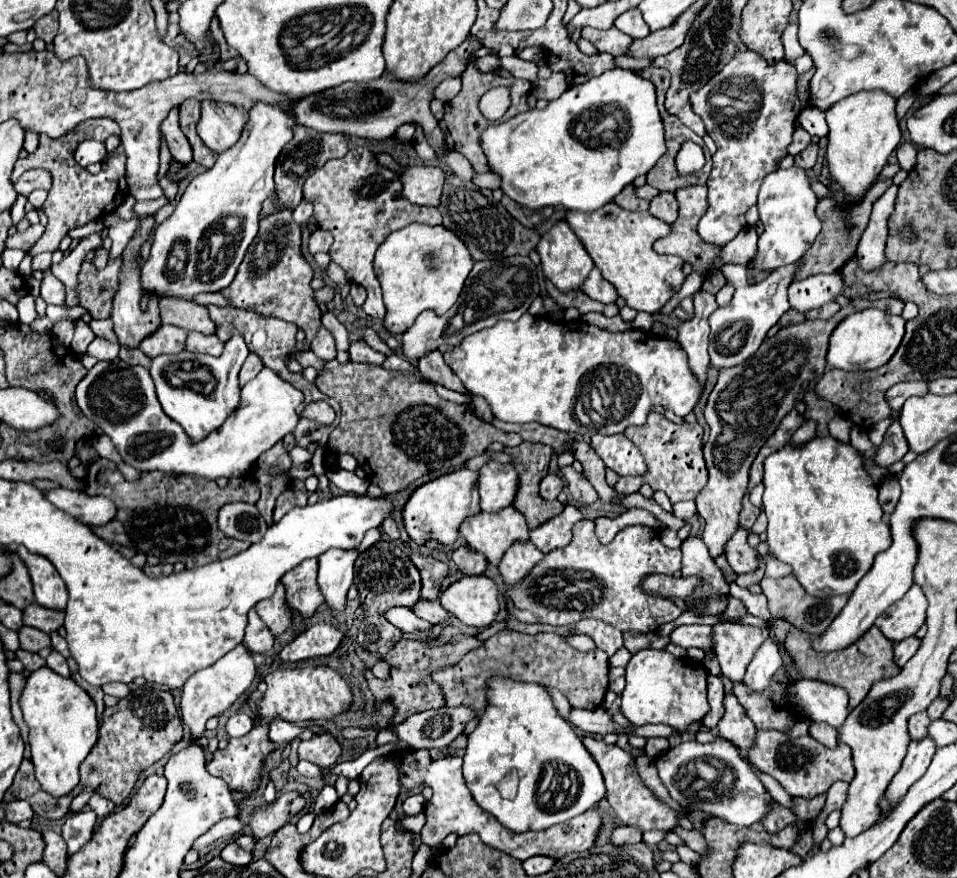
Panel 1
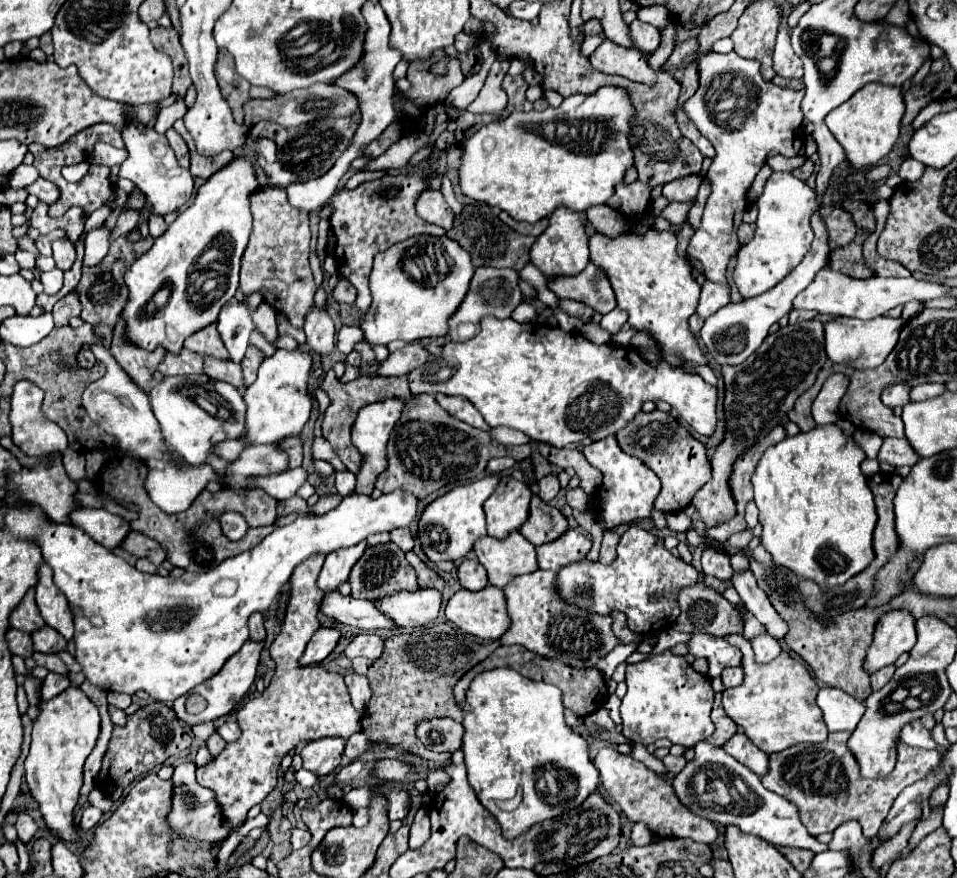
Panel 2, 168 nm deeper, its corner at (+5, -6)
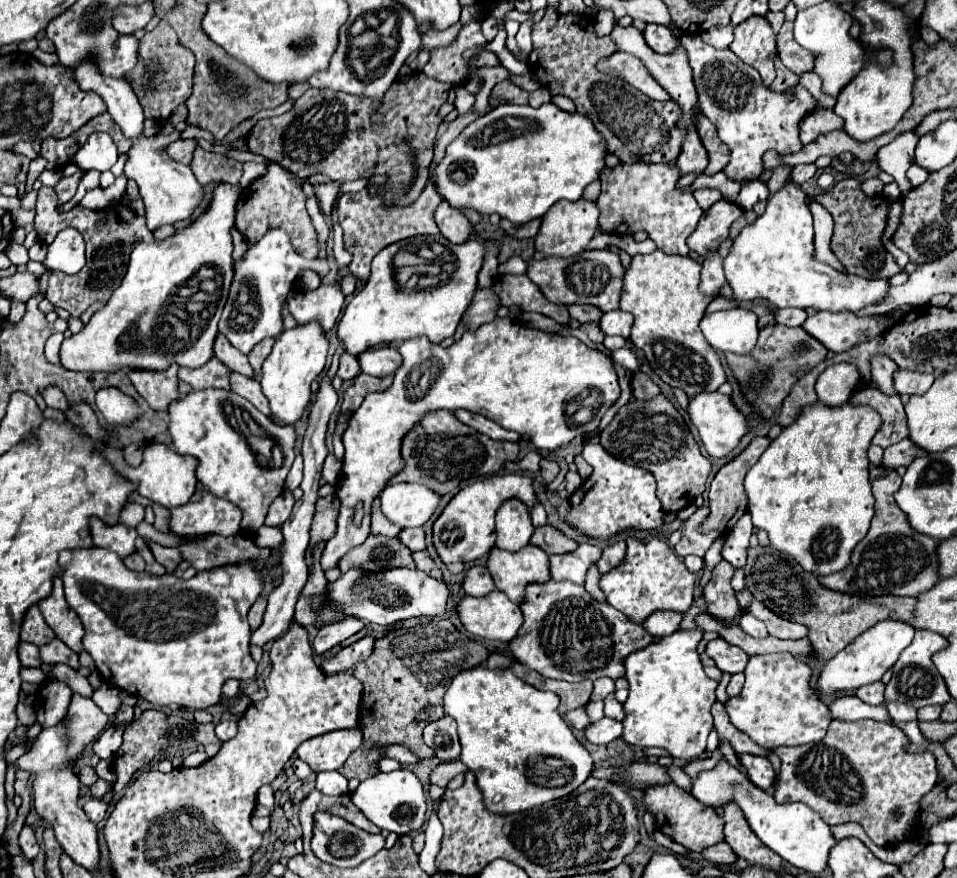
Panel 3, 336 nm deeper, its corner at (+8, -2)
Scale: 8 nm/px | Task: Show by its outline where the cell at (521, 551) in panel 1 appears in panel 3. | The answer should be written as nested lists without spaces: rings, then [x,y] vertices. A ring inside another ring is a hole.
[[[549,580],[545,584],[529,584],[525,598],[525,604],[521,604],[525,622],[519,636],[509,642],[509,650],[517,662],[545,678],[595,682],[597,678],[607,676],[617,680],[623,678],[623,658],[653,642],[653,636],[643,624],[629,622],[625,614],[611,604],[597,602],[583,586],[573,582]]]

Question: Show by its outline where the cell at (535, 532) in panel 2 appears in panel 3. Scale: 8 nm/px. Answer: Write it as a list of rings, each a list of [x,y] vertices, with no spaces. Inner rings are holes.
[[[543,526],[543,528],[535,528],[533,538],[531,538],[533,546],[539,546],[541,550],[545,550],[547,554],[569,554],[573,550],[577,550],[577,542],[571,538],[565,538],[559,530],[555,530],[553,526]]]

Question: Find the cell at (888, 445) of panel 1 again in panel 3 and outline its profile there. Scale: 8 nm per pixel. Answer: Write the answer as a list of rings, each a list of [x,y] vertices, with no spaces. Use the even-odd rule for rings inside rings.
[[[909,438],[885,448],[885,456],[883,456],[883,466],[887,468],[899,468],[899,466],[909,466],[917,456],[925,456],[927,452],[921,450],[919,446],[915,446]]]

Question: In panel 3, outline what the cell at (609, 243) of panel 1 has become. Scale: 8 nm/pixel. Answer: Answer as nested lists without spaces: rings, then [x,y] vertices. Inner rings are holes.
[[[655,250],[653,254],[637,254],[633,256],[633,262],[629,270],[625,272],[625,288],[621,294],[621,310],[627,310],[635,316],[633,328],[631,328],[631,342],[643,350],[643,356],[647,358],[653,372],[671,388],[681,388],[687,398],[691,400],[699,392],[717,392],[721,384],[727,382],[727,374],[723,370],[719,354],[709,346],[705,340],[699,322],[705,316],[705,310],[713,298],[705,298],[705,294],[699,292],[699,278],[701,264],[695,262],[689,256],[669,256],[661,250]]]

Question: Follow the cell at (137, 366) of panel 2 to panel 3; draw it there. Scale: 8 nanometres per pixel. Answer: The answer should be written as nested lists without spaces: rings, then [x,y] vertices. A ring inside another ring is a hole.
[[[171,366],[165,372],[149,372],[149,370],[129,370],[129,378],[135,390],[147,400],[147,404],[155,412],[167,412],[169,402],[181,398],[179,394],[179,366]]]

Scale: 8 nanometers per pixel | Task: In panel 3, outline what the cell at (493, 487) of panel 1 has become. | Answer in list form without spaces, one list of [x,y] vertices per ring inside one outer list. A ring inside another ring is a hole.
[[[509,500],[497,510],[497,548],[517,552],[525,548],[533,534],[533,524],[527,508],[521,502]]]

